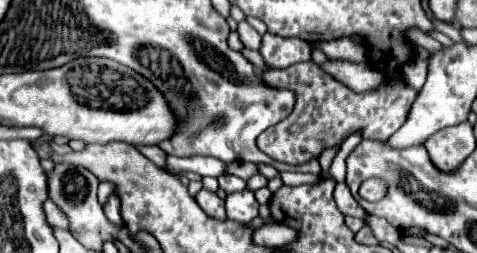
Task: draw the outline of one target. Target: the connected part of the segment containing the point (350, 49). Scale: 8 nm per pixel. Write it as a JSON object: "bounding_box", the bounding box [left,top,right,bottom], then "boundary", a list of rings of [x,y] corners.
{"bounding_box":[312,38,368,62],"boundary":[[[340,38],[332,42],[314,42],[312,48],[320,48],[328,58],[342,58],[350,62],[368,62],[366,48],[352,42],[350,38]]]}

